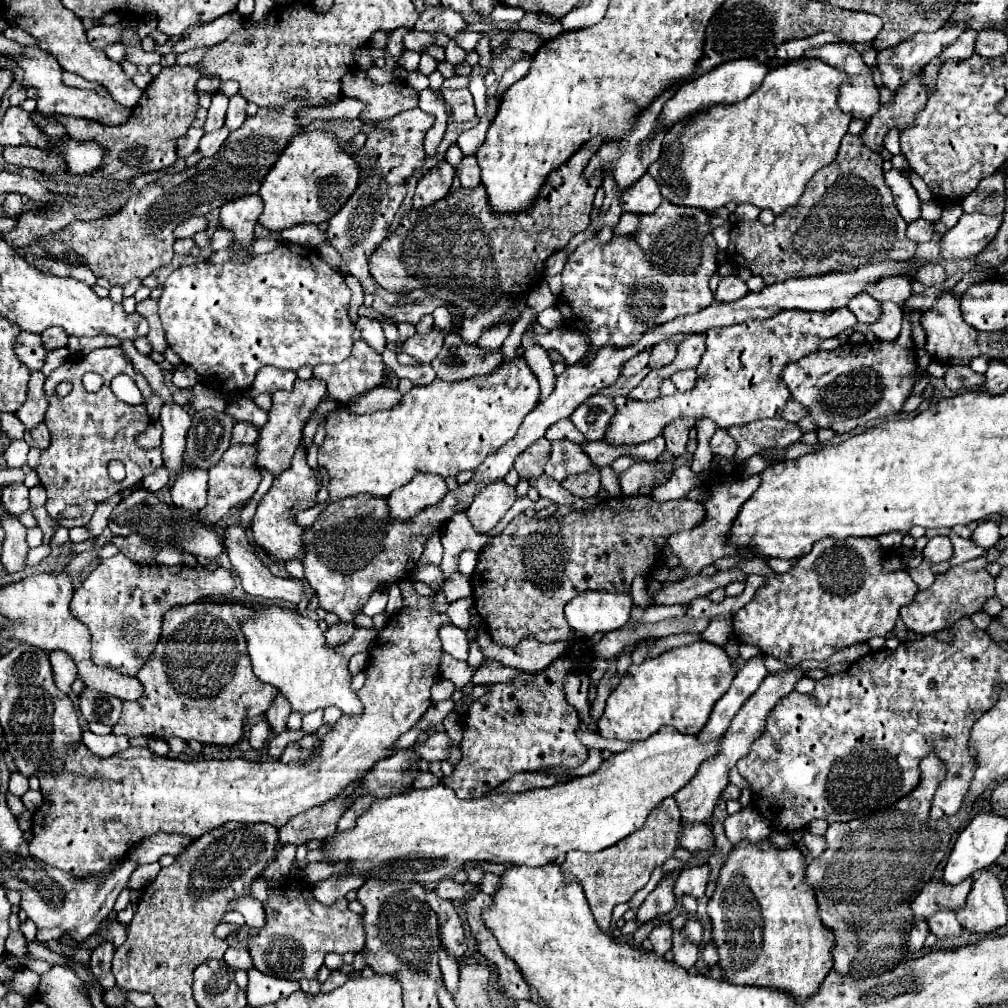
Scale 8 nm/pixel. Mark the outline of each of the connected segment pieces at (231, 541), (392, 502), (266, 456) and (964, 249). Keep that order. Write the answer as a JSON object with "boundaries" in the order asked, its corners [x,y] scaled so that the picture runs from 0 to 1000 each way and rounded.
{"boundaries":[[[[228,520],[220,526],[220,532],[222,532],[222,542],[226,546],[226,552],[228,552],[228,558],[230,562],[234,563],[236,571],[238,571],[238,577],[242,581],[242,585],[250,591],[256,591],[256,593],[262,593],[262,595],[284,595],[288,599],[298,599],[302,593],[304,593],[304,583],[300,577],[294,577],[290,573],[276,573],[272,571],[254,552],[250,540],[246,538],[244,534],[244,528],[238,520]]],[[[417,470],[407,476],[401,484],[395,484],[385,492],[385,504],[389,516],[405,518],[415,508],[435,500],[444,488],[444,482],[438,472],[425,472]]],[[[313,375],[294,377],[290,389],[276,387],[276,389],[270,391],[272,403],[266,409],[266,419],[264,419],[262,425],[258,425],[258,433],[254,437],[252,460],[254,460],[256,466],[266,466],[274,474],[278,468],[288,464],[290,452],[292,452],[292,448],[294,448],[294,444],[298,442],[298,437],[300,437],[300,427],[302,427],[306,415],[310,413],[310,409],[321,397],[321,393],[323,393],[323,383]]],[[[954,212],[950,222],[944,228],[940,228],[933,238],[935,256],[938,258],[966,256],[986,238],[992,222],[994,212],[992,214]]]]}

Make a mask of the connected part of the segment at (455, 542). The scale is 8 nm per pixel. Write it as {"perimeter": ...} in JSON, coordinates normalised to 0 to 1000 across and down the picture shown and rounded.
{"perimeter":[[[450,510],[448,516],[440,522],[438,528],[438,542],[440,542],[440,556],[437,560],[437,563],[440,565],[440,571],[446,573],[448,567],[452,567],[452,550],[456,546],[470,546],[476,548],[484,538],[488,536],[488,532],[480,532],[480,530],[472,530],[468,520],[464,520],[462,510]]]}

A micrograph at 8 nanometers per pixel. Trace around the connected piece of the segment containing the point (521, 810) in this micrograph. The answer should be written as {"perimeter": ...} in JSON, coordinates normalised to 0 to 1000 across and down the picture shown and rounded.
{"perimeter":[[[657,722],[653,728],[639,736],[625,736],[619,746],[607,748],[595,758],[593,764],[573,770],[569,774],[552,776],[544,782],[524,784],[512,790],[488,790],[472,794],[456,794],[444,780],[435,778],[425,784],[409,784],[405,788],[389,790],[385,794],[371,794],[367,802],[353,813],[351,821],[331,825],[321,831],[319,845],[327,857],[345,855],[335,867],[351,867],[361,873],[373,871],[375,875],[435,875],[446,869],[462,855],[488,855],[500,859],[540,859],[550,855],[556,847],[565,843],[595,845],[621,829],[635,823],[645,808],[659,792],[669,790],[681,780],[694,758],[714,746],[714,736],[696,738],[690,730],[677,728],[671,722]]]}

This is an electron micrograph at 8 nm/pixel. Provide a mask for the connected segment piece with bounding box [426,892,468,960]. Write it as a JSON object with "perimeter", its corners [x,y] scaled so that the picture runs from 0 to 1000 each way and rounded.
{"perimeter":[[[425,885],[425,887],[423,887],[423,895],[425,895],[425,899],[435,907],[437,931],[438,931],[440,944],[442,944],[446,950],[450,950],[450,952],[458,952],[458,950],[462,948],[464,935],[462,935],[462,929],[460,929],[458,913],[456,913],[456,909],[452,907],[448,895],[435,891],[431,885]]]}

